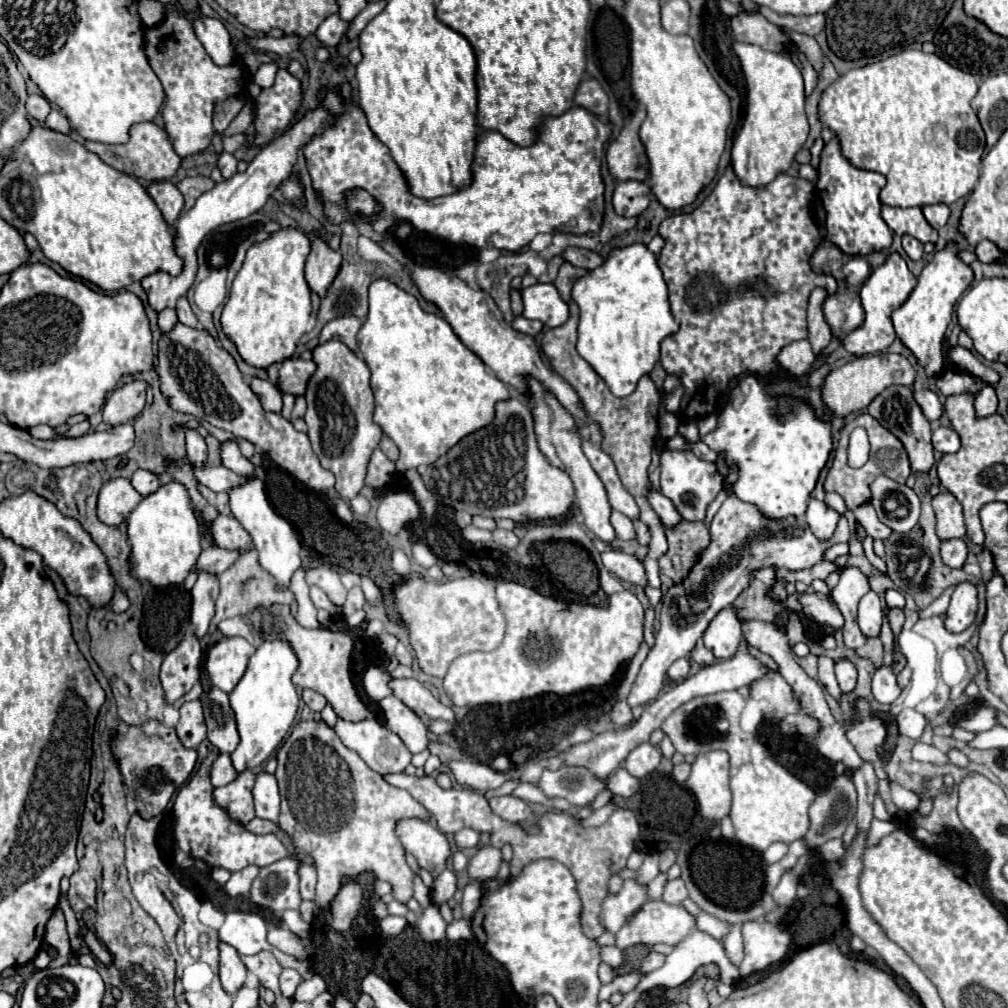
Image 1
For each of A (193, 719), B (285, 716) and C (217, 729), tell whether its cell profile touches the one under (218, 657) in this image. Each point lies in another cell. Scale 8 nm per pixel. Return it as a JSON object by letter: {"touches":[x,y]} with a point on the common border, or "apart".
{"A":"apart","B":{"touches":[244,672]},"C":{"touches":[221,690]}}

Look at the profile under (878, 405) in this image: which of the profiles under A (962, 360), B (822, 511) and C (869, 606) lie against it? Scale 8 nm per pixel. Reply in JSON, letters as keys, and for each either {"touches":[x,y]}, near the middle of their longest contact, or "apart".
{"A":"apart","B":"apart","C":"apart"}

